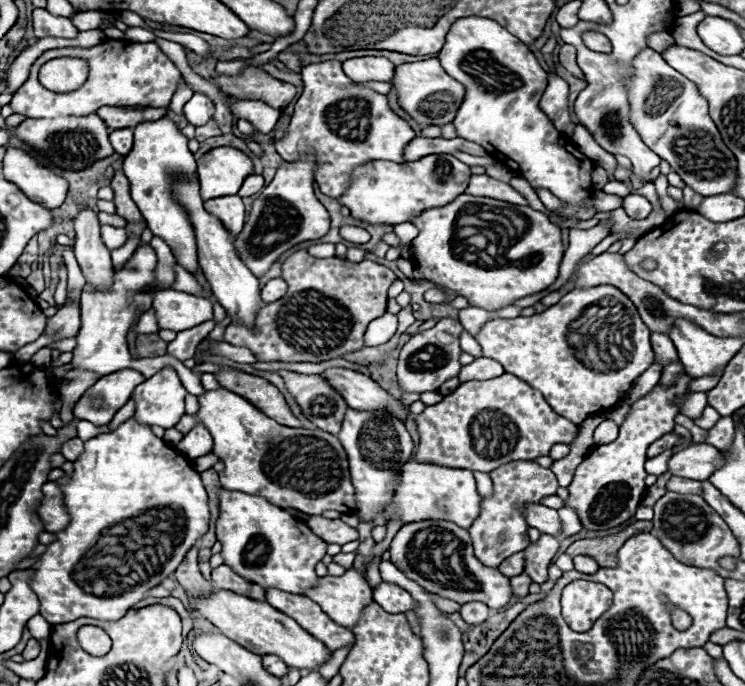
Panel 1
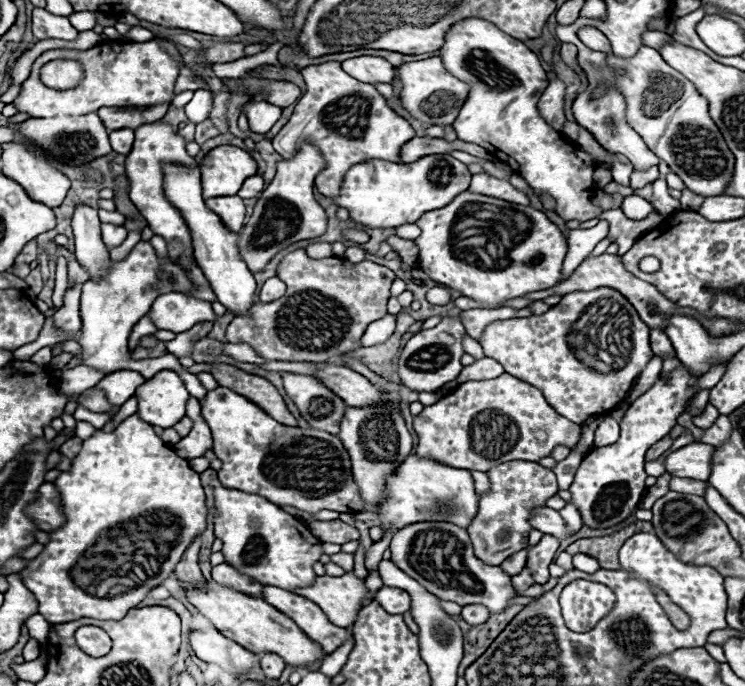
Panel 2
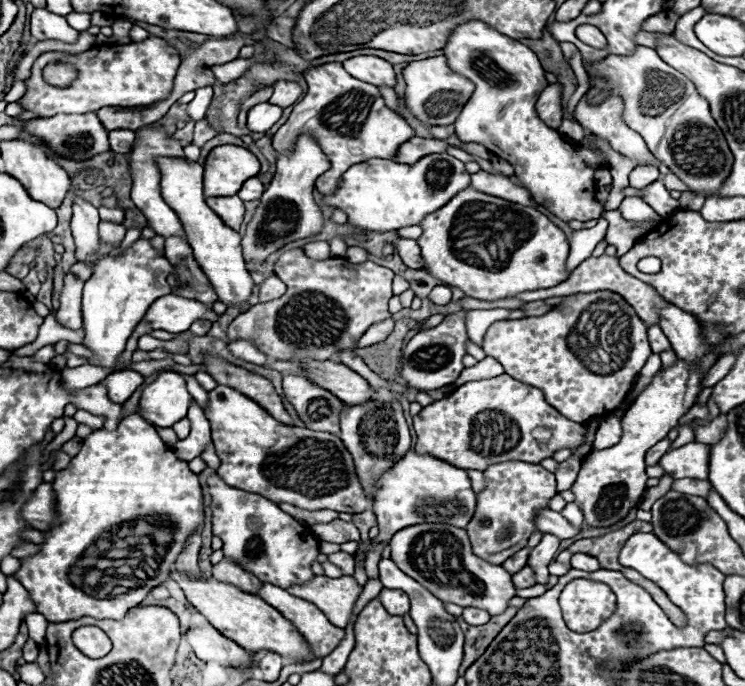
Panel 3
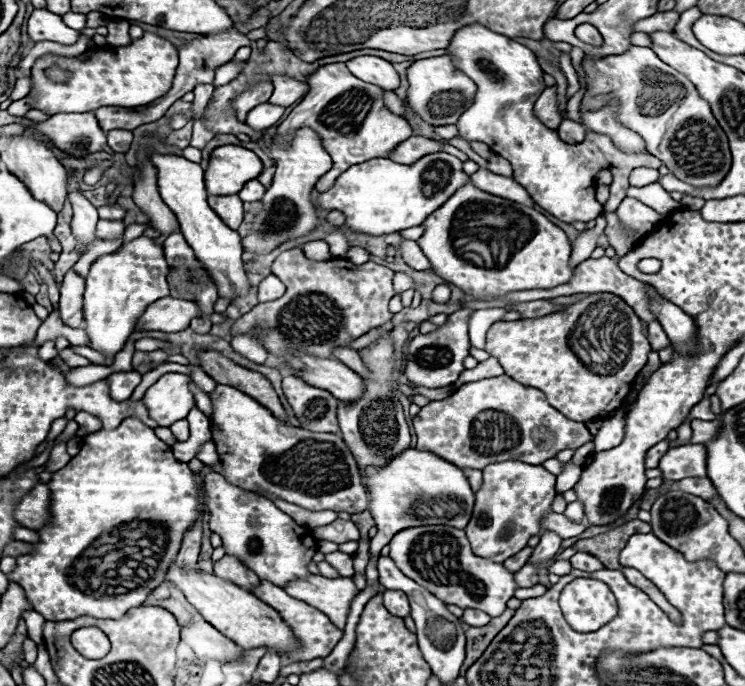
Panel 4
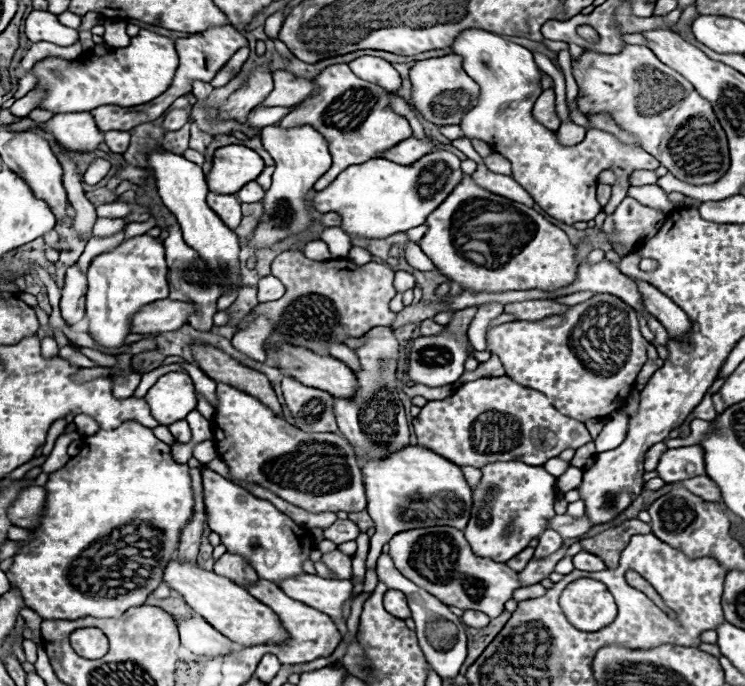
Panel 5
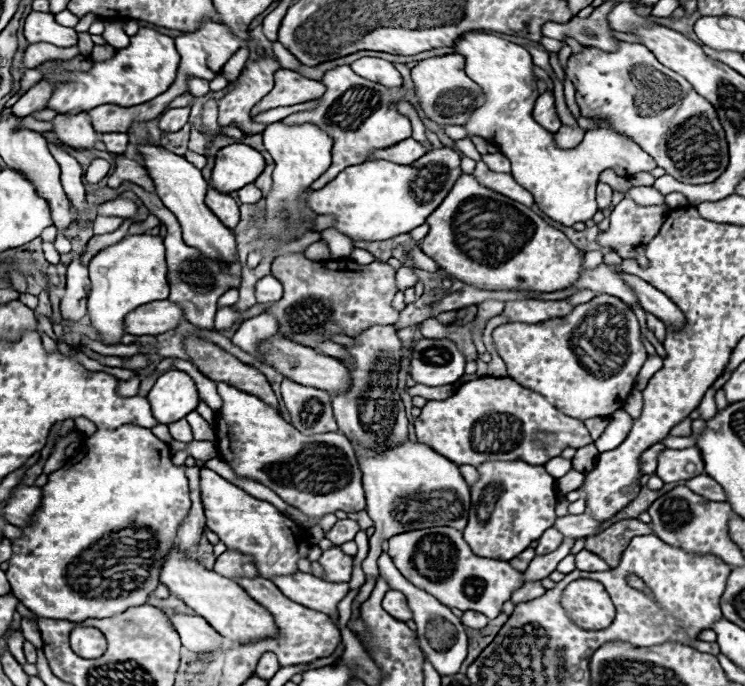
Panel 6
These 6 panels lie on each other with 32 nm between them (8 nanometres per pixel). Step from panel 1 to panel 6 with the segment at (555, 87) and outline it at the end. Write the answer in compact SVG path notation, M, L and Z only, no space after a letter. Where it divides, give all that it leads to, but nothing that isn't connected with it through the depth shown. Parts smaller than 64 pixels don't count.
M544 92L540 94L540 98L536 100L534 106L534 118L538 124L542 124L548 132L556 132L560 128L560 120L556 116L556 108L554 108L554 94L552 92Z

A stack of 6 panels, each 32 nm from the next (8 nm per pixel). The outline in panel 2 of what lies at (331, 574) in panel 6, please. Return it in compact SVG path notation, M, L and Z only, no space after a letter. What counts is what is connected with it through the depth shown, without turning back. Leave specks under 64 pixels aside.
M338 552L338 554L332 554L330 558L332 558L332 562L334 562L334 564L342 566L342 568L344 568L346 572L350 572L350 570L352 570L352 562L354 562L354 554L344 554L344 552Z

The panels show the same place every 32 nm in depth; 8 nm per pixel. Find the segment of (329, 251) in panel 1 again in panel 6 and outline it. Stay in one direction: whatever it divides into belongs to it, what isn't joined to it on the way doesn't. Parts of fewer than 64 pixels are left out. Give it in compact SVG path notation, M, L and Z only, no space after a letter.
M312 242L308 248L306 248L306 258L310 260L316 260L316 262L322 262L322 260L328 260L330 258L330 252L328 248L322 244L322 242Z

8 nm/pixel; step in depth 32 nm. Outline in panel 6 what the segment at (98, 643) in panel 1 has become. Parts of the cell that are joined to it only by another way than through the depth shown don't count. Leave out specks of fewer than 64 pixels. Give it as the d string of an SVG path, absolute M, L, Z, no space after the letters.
M78 626L70 634L70 646L82 658L99 658L107 650L107 640L95 627Z

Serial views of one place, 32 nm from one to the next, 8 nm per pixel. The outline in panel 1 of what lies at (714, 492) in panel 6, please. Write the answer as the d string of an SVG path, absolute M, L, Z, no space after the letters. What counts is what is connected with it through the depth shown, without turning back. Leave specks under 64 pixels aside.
M672 476L672 478L666 482L666 490L668 490L668 492L676 492L676 494L702 494L698 480L676 478L676 476Z

